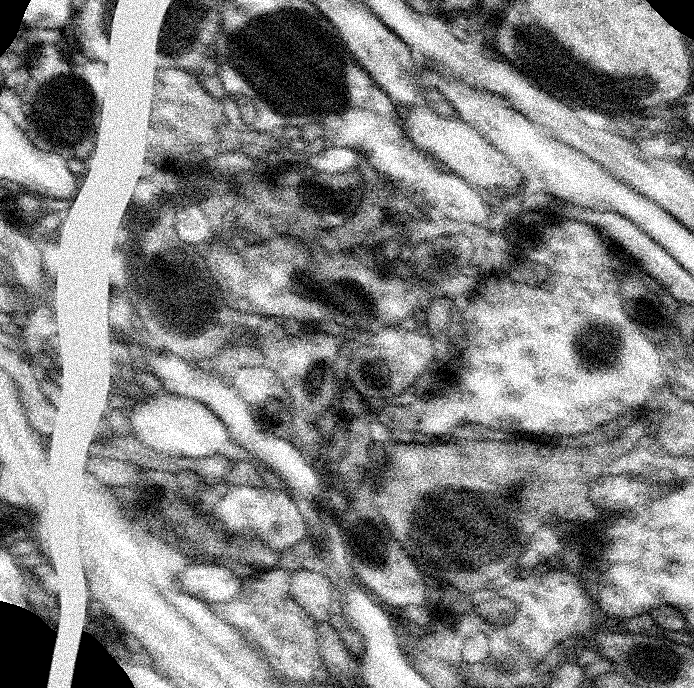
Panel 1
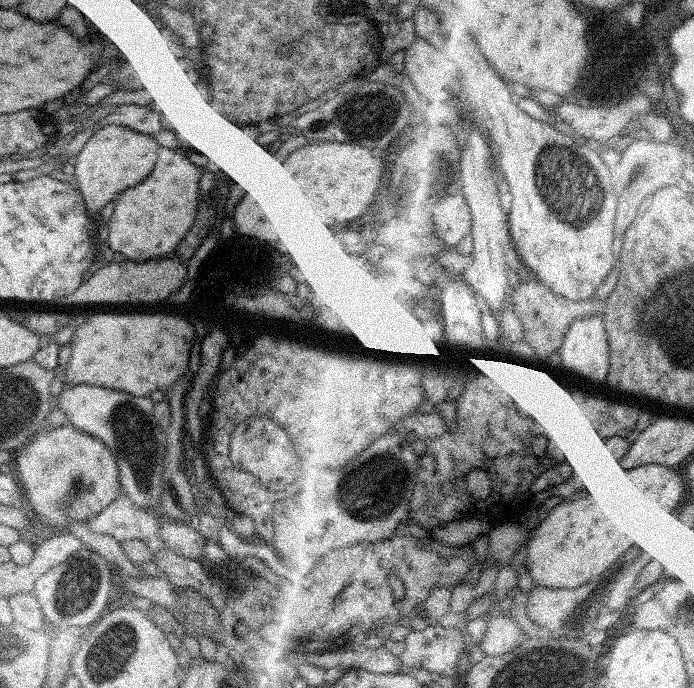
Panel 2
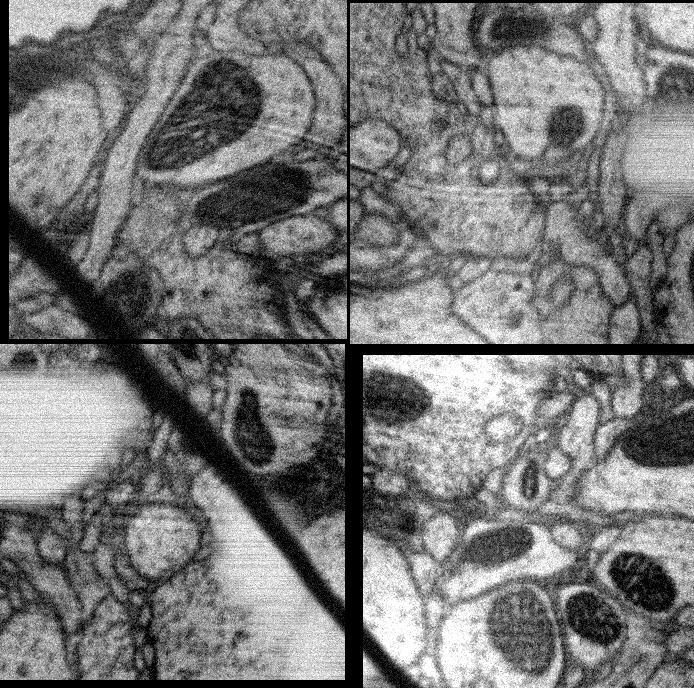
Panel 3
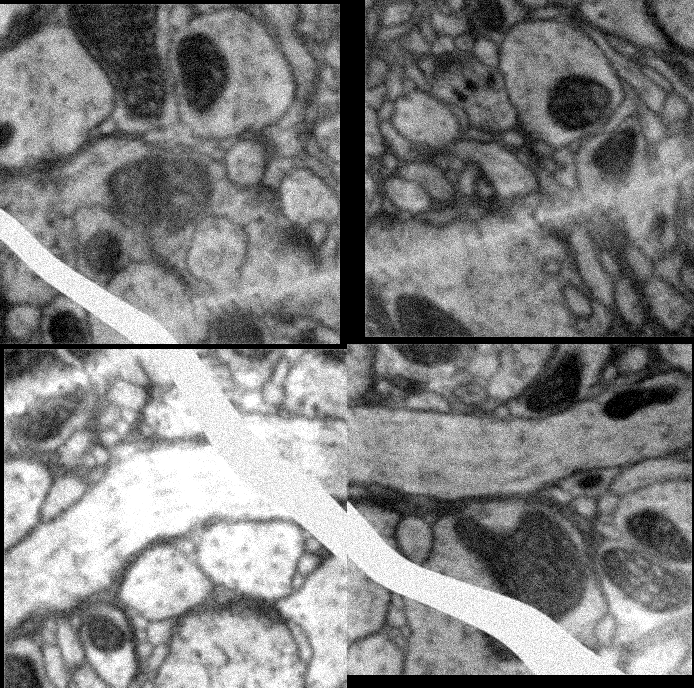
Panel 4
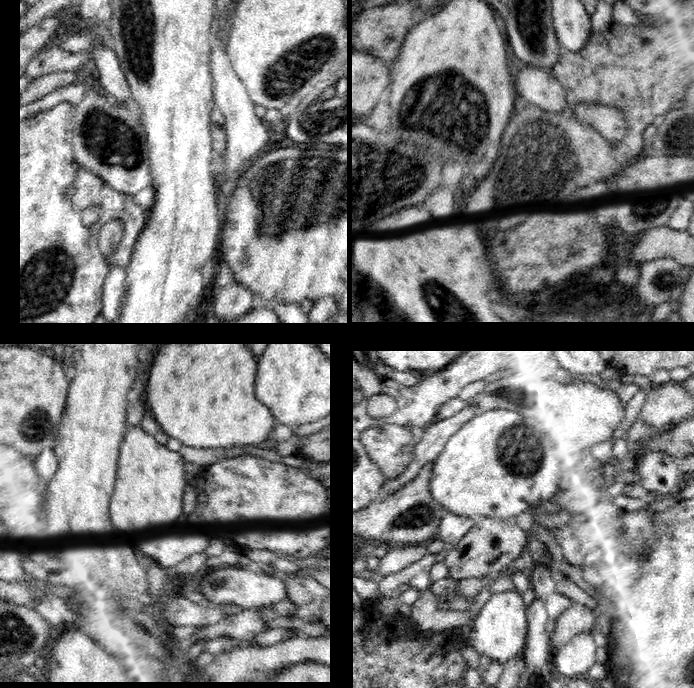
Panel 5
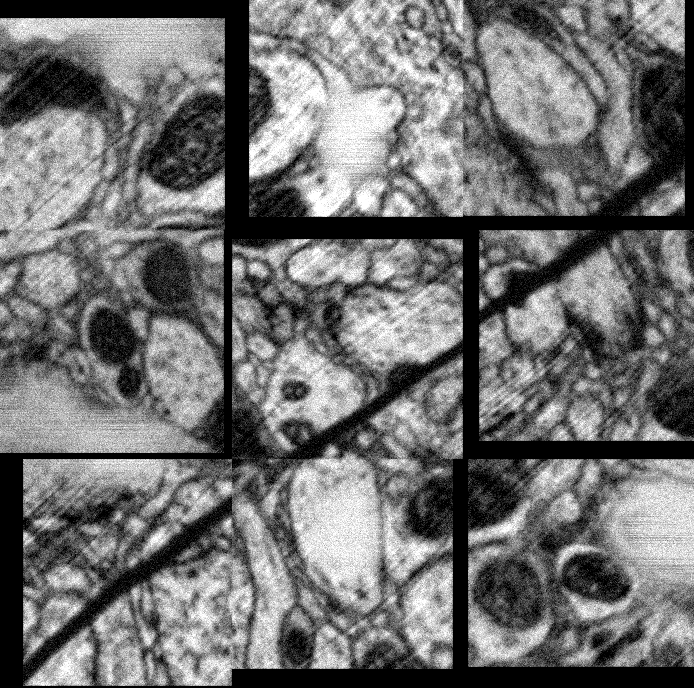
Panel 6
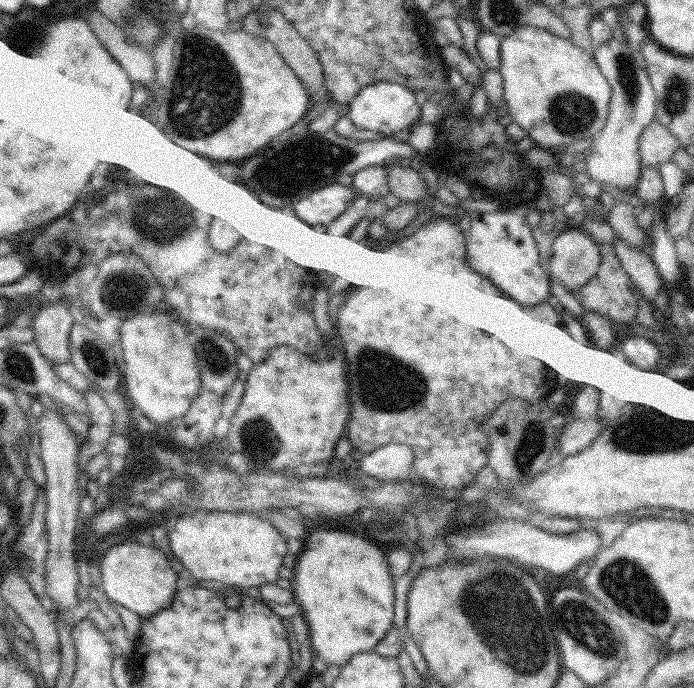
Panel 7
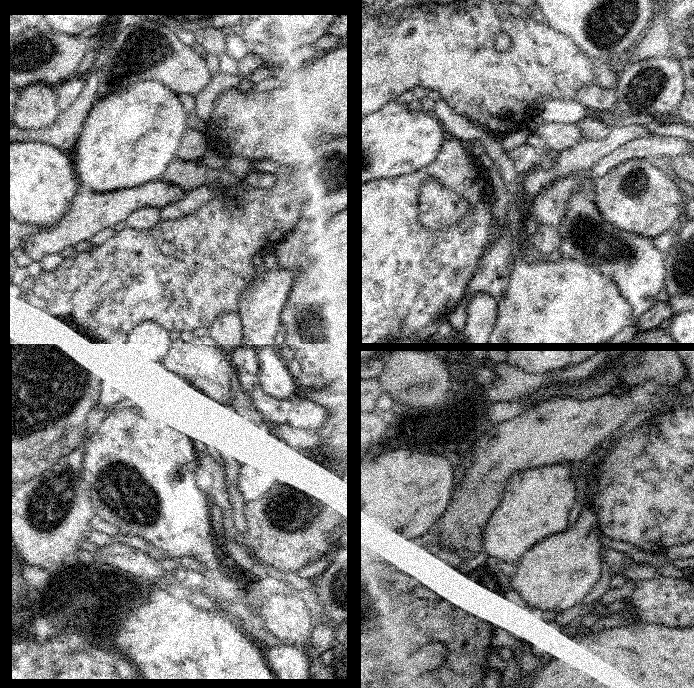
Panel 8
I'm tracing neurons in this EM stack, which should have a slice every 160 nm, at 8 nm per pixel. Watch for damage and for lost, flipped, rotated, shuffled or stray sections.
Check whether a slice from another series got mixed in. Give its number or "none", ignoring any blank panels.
1

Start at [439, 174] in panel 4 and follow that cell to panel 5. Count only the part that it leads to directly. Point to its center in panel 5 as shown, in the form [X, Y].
[579, 618]

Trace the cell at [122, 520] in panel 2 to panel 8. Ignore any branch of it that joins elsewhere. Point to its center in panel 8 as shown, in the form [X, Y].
[646, 147]

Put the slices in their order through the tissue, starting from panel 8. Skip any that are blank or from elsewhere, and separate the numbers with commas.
8, 2, 6, 3, 7, 5, 4

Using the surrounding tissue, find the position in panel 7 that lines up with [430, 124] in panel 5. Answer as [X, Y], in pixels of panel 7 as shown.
[193, 68]

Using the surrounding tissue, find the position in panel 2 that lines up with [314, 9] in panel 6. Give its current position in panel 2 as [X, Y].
[668, 280]

